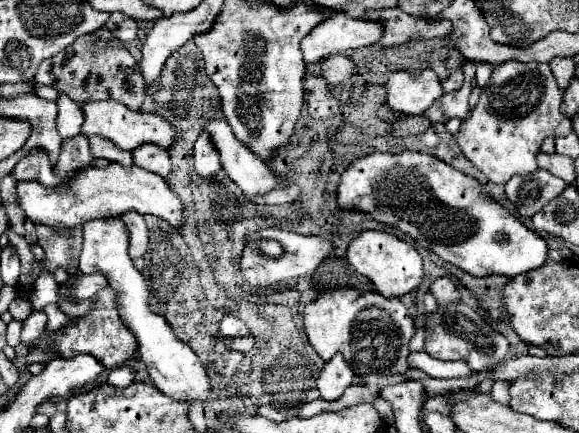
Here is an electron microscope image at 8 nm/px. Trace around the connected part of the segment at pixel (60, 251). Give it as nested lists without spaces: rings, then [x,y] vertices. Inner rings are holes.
[[[38,226],[38,244],[46,252],[46,264],[50,272],[54,272],[58,266],[68,268],[70,264],[78,264],[82,248],[82,226],[60,234],[50,226]]]

